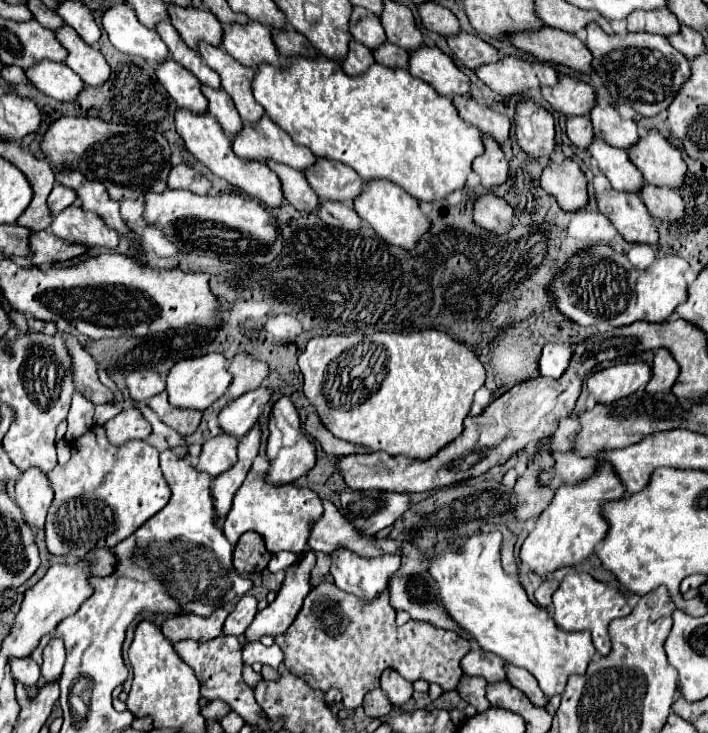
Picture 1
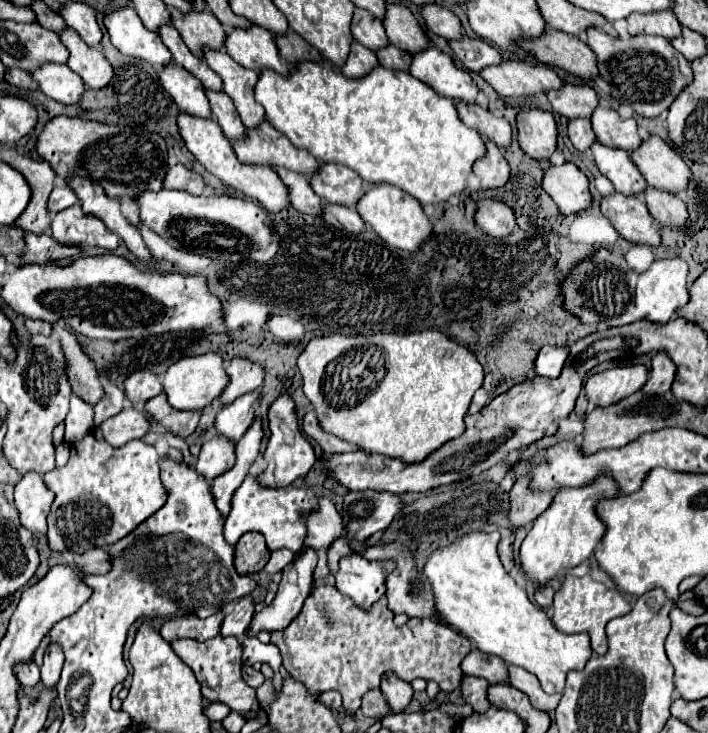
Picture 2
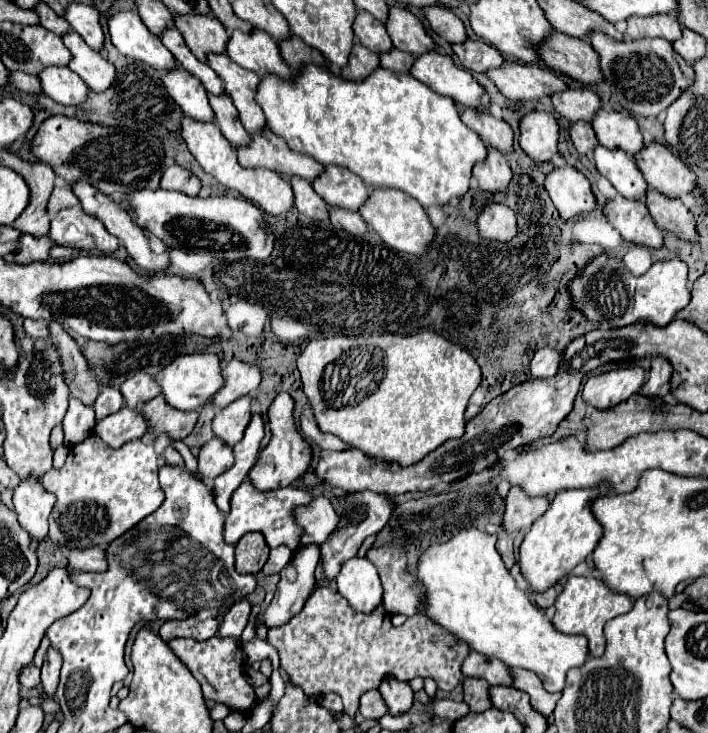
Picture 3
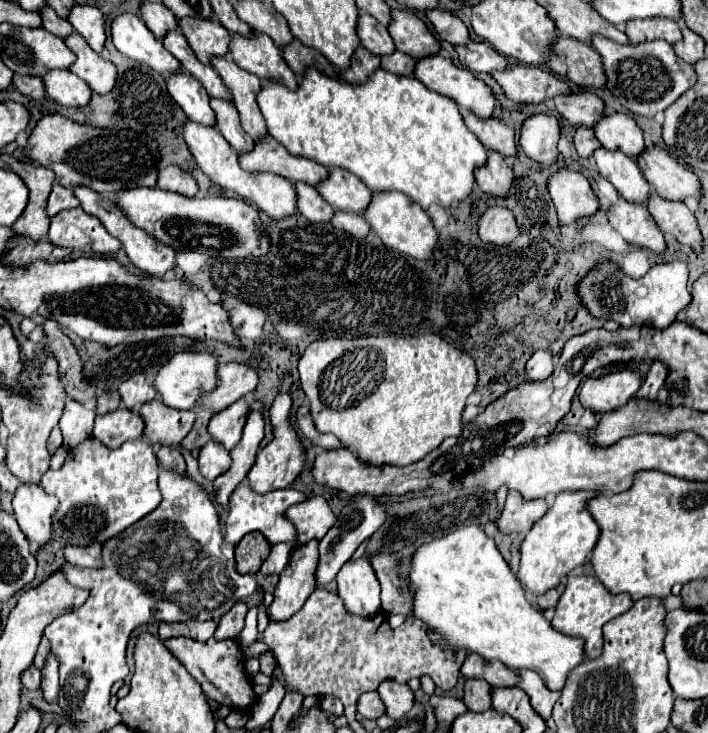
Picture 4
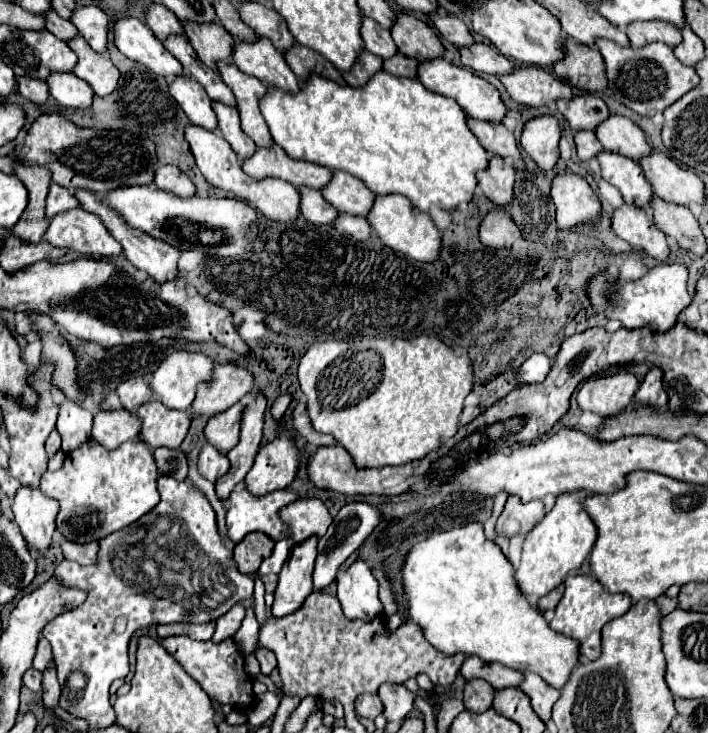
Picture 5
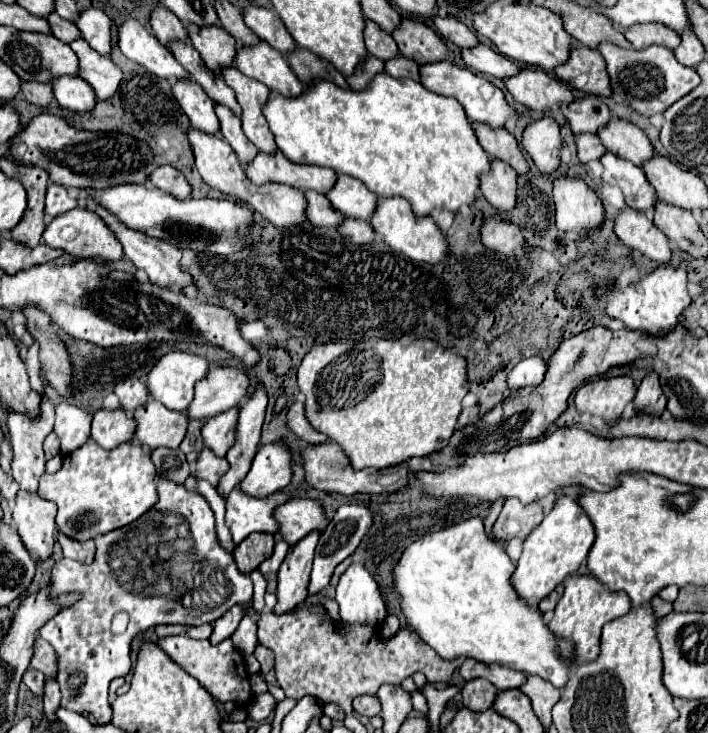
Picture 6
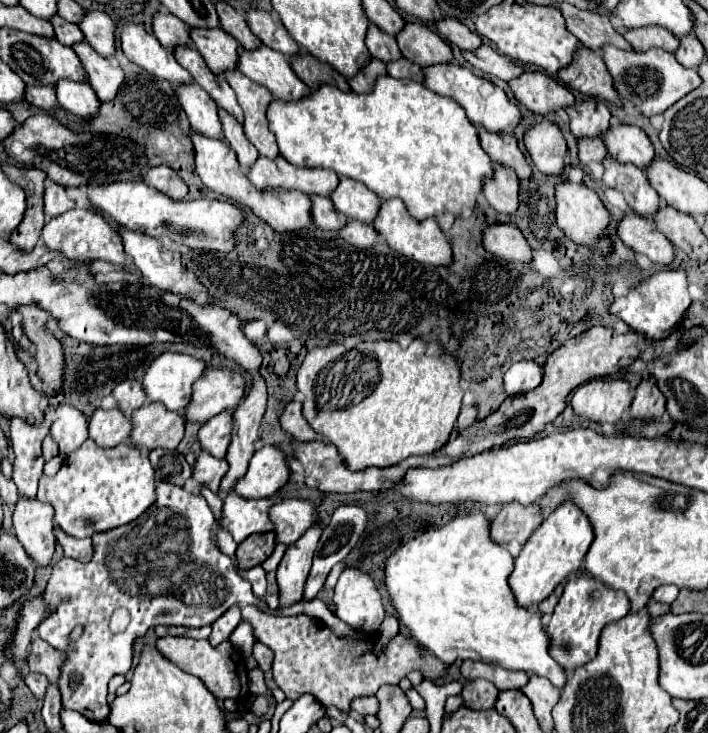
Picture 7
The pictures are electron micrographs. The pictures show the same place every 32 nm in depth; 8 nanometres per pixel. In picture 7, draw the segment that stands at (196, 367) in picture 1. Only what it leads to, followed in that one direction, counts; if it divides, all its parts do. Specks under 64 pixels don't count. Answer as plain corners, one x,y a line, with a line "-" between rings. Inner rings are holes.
164,352
162,356
158,356
146,370
144,374
144,390
146,396
152,402
162,402
168,410
180,412
188,406
190,398
192,398
192,384
204,374
206,370
206,362
188,354
178,354
178,352

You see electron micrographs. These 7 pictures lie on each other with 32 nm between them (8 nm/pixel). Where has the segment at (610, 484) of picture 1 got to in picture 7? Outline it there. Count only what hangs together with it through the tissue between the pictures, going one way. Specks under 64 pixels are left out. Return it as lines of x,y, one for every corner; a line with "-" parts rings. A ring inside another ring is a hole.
564,500
560,506
556,506
556,510
544,518
544,522
524,544
520,556
514,562
516,568
510,574
508,582
516,596
516,602
524,608
542,602
568,574
580,568
592,540
594,540
592,524
588,516
584,516
584,512
580,512
580,508
574,506
572,500

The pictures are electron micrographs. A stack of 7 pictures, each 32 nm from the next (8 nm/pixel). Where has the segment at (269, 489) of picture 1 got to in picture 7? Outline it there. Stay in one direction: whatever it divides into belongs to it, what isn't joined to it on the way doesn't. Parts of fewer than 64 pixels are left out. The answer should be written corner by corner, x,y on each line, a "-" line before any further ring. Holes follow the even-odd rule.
234,490
224,500
224,512
222,512
222,526
230,530
234,536
234,542
240,544
254,532
272,532
274,524
268,516
268,510
276,504
276,498
242,498

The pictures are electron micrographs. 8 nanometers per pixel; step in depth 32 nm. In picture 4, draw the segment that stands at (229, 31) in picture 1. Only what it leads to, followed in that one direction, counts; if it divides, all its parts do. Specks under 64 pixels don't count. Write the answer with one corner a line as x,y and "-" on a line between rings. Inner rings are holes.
254,32
252,38
236,34
232,36
228,52
240,68
256,74
260,80
274,78
288,88
296,88
296,76
288,64
284,64
282,52
270,36
264,36
262,32

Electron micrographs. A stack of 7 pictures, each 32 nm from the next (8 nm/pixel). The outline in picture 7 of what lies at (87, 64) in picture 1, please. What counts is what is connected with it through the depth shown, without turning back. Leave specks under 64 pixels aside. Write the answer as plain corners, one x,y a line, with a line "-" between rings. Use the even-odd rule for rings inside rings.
88,42
72,44
72,50
78,54
82,68
86,70
88,84
94,88
96,96
102,102
114,100
120,84
124,82
124,72
108,58
102,58
98,52
94,52

